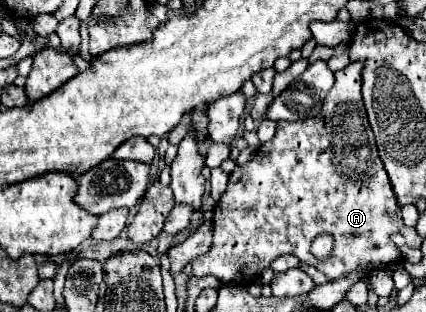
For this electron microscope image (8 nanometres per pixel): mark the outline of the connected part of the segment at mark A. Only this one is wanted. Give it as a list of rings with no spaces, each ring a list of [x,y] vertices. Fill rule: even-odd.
[[[355,61],[351,63],[349,67],[341,69],[335,73],[335,85],[333,89],[327,93],[325,97],[325,103],[323,103],[323,109],[321,113],[315,117],[315,119],[307,119],[307,121],[295,121],[295,123],[279,123],[277,127],[277,133],[275,137],[269,141],[269,143],[263,143],[255,157],[245,163],[245,165],[237,165],[233,171],[231,171],[231,177],[229,177],[229,185],[227,185],[227,191],[223,193],[223,197],[219,199],[217,207],[213,209],[213,245],[209,249],[207,255],[203,257],[197,257],[191,267],[193,267],[193,277],[205,277],[205,275],[213,275],[217,277],[219,281],[223,281],[225,285],[249,285],[247,281],[253,281],[257,279],[269,265],[275,257],[281,257],[281,255],[295,255],[299,257],[303,263],[307,265],[313,265],[317,267],[319,271],[323,271],[327,275],[329,281],[333,281],[335,277],[343,277],[351,271],[355,271],[357,267],[387,267],[387,265],[393,265],[397,263],[401,257],[401,251],[393,245],[391,241],[391,235],[399,231],[399,227],[403,225],[403,219],[401,219],[401,209],[395,201],[395,193],[391,189],[391,183],[389,183],[389,177],[387,177],[387,171],[383,169],[383,163],[377,155],[377,145],[375,145],[375,137],[373,137],[373,131],[369,127],[369,119],[367,119],[367,113],[365,113],[365,105],[363,105],[363,97],[361,97],[361,71],[363,71],[363,61]],[[319,233],[331,233],[335,235],[335,249],[333,253],[319,261],[311,255],[311,243],[313,239],[319,235]]]

